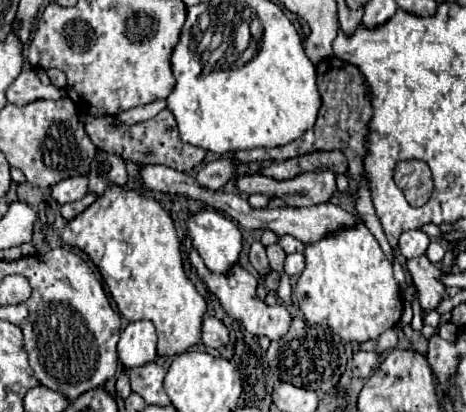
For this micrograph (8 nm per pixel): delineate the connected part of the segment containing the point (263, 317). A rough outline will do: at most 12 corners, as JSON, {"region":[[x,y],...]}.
{"region":[[196,252],[198,278],[246,332],[278,340],[292,322],[282,304],[256,296],[242,264],[216,274]]}

